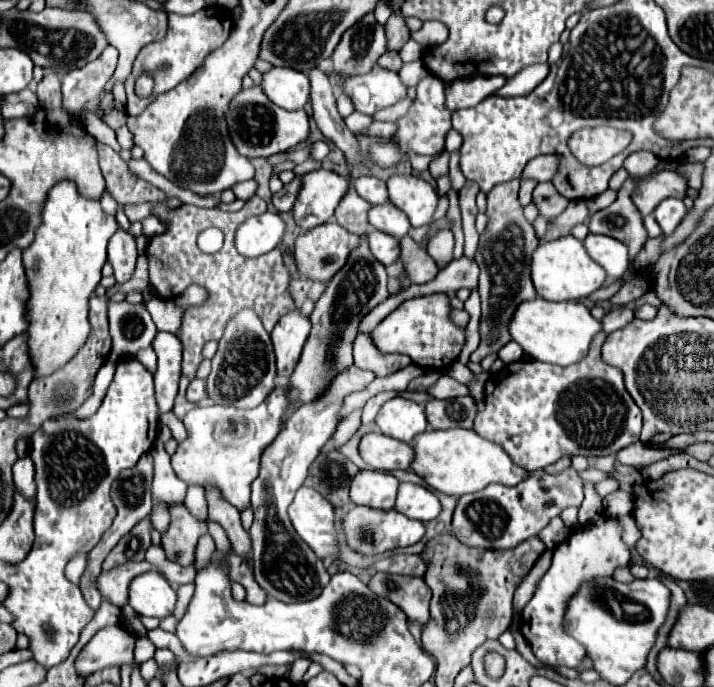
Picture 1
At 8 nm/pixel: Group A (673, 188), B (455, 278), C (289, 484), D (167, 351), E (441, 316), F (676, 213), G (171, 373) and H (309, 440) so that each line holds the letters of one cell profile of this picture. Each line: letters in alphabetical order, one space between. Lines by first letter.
A
B
C H
D G
E
F

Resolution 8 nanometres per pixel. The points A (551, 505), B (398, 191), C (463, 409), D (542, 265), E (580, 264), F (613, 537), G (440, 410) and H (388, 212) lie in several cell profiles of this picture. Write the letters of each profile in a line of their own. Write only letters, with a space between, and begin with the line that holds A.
A
B
C G
D E
F
H

